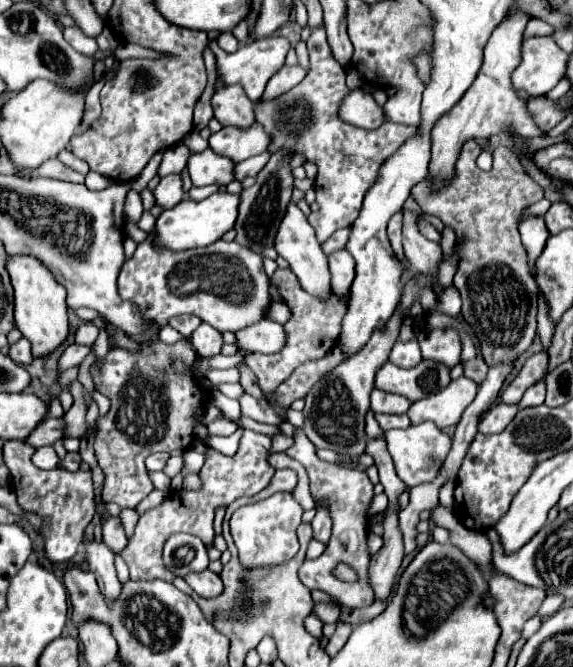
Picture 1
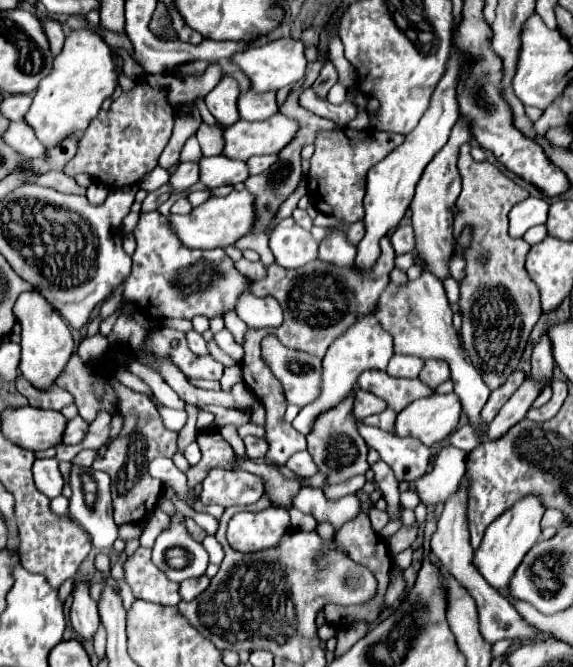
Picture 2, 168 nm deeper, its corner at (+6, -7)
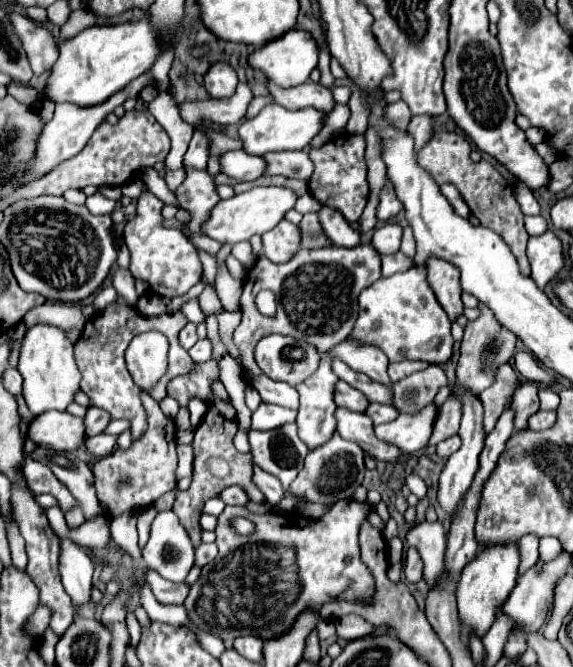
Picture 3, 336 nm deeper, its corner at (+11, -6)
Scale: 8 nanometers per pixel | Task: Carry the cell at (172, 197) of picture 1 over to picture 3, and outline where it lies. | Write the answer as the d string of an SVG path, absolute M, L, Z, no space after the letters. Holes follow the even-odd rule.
M197 128L193 132L189 150L185 154L185 166L197 166L197 168L207 168L207 158L209 158L209 138L203 128Z

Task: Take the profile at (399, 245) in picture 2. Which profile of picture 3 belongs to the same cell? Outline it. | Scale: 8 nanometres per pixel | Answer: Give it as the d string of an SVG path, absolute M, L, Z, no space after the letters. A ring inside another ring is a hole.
M385 224L385 226L375 228L371 244L373 244L375 250L379 250L381 256L395 254L399 250L399 244L401 244L401 234L403 234L401 226L397 226L397 224Z

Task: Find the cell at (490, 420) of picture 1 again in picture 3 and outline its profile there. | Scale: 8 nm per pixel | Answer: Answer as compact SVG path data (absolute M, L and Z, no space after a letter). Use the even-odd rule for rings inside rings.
M451 436L451 438L447 438L447 440L443 440L443 442L437 444L437 456L449 458L459 446L461 446L461 438L459 436Z

